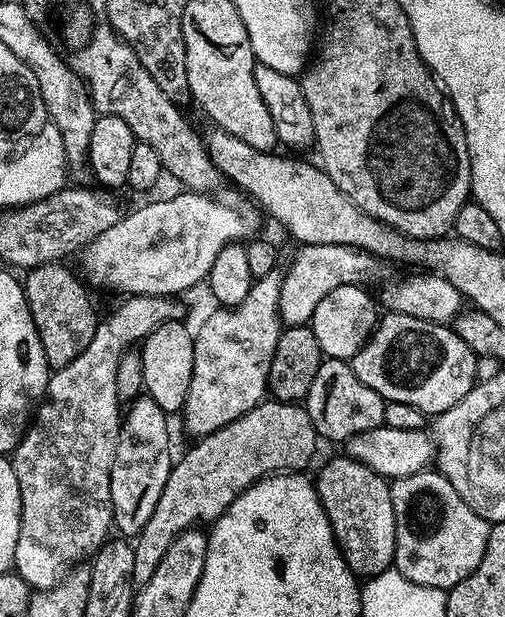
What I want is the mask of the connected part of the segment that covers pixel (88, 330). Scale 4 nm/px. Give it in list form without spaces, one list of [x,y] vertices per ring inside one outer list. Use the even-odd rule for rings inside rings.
[[[57,262],[27,269],[25,276],[28,277],[23,277],[22,280],[24,297],[30,306],[46,362],[52,370],[70,366],[70,362],[74,362],[74,358],[78,358],[78,354],[82,354],[82,350],[90,346],[90,338],[94,338],[98,323],[96,310],[84,293],[85,281],[79,275],[76,277],[66,265],[67,263]]]

